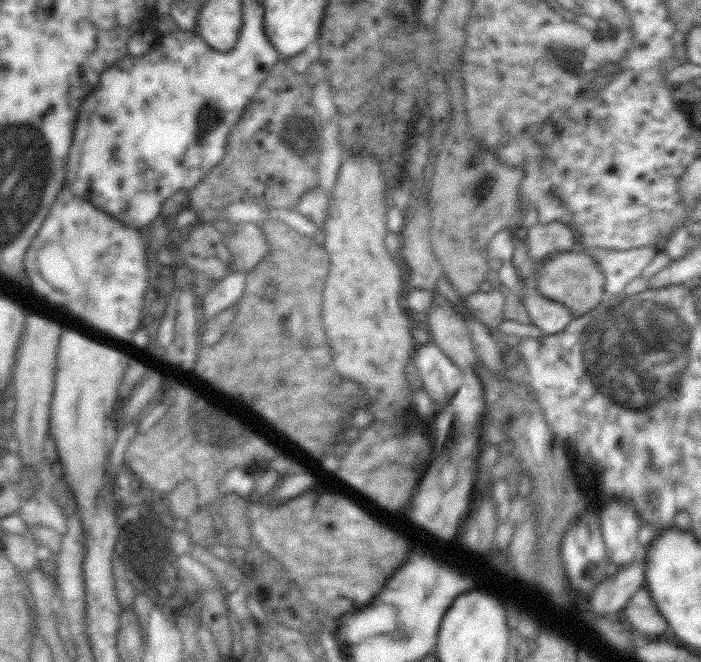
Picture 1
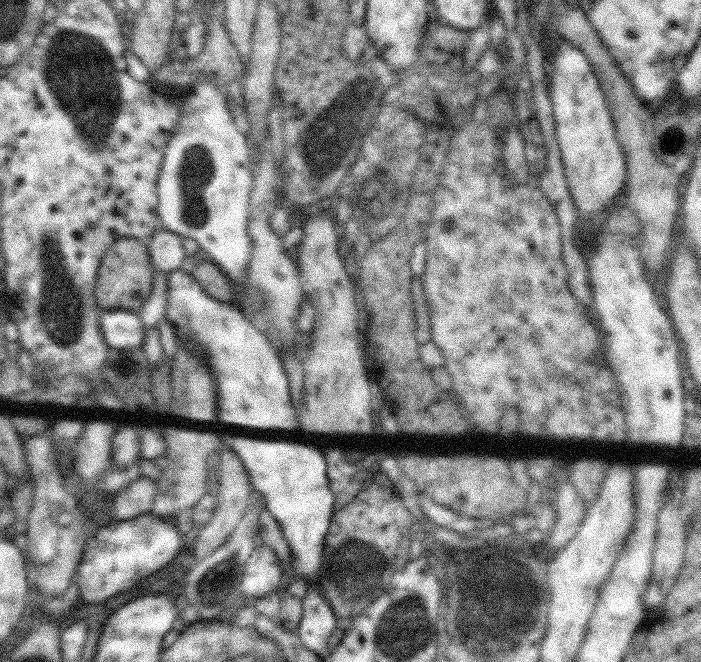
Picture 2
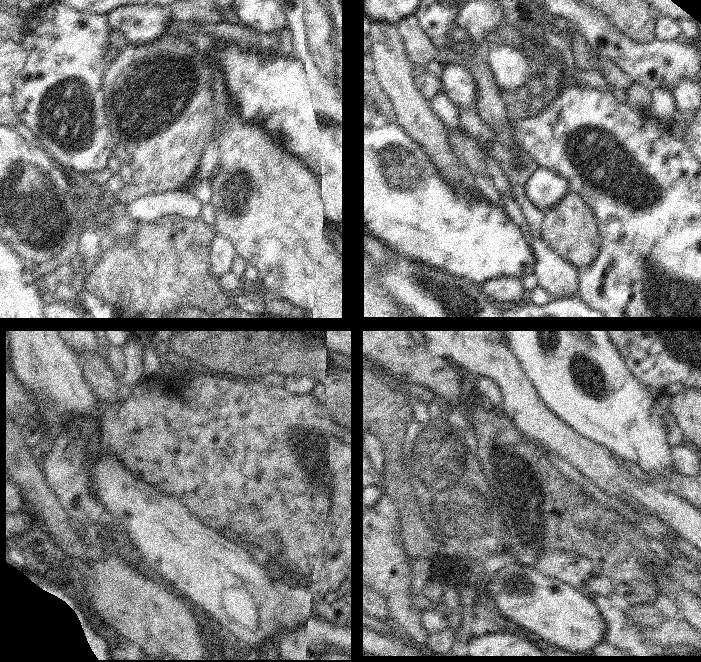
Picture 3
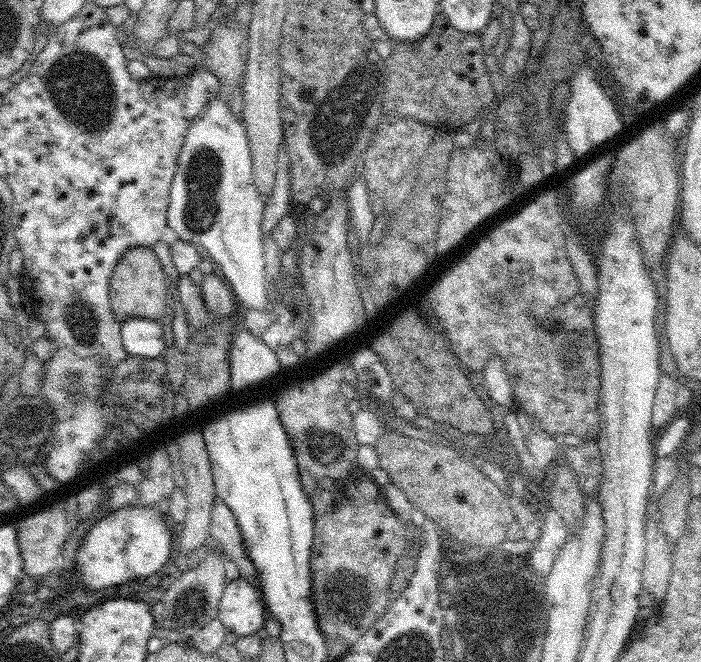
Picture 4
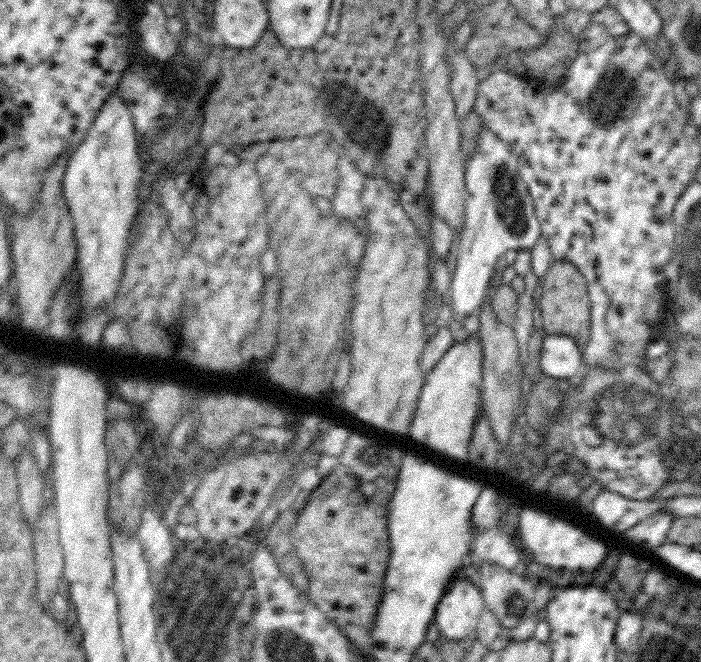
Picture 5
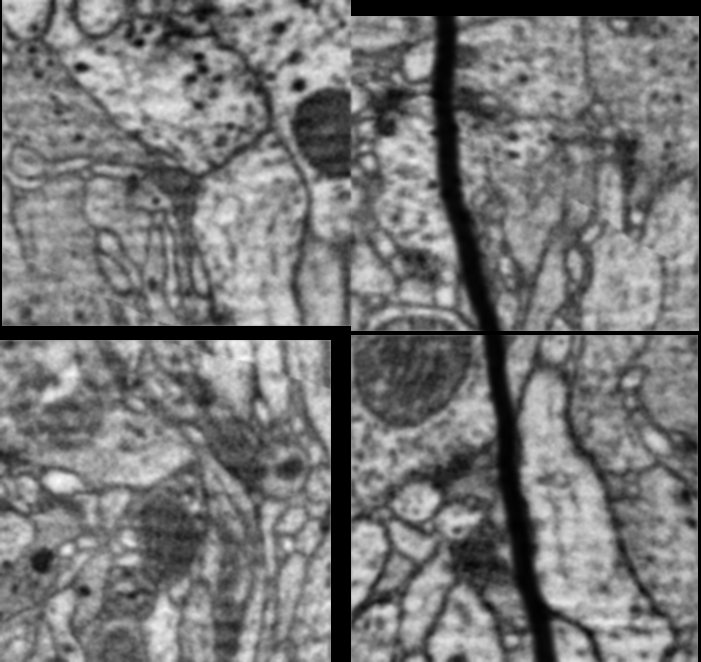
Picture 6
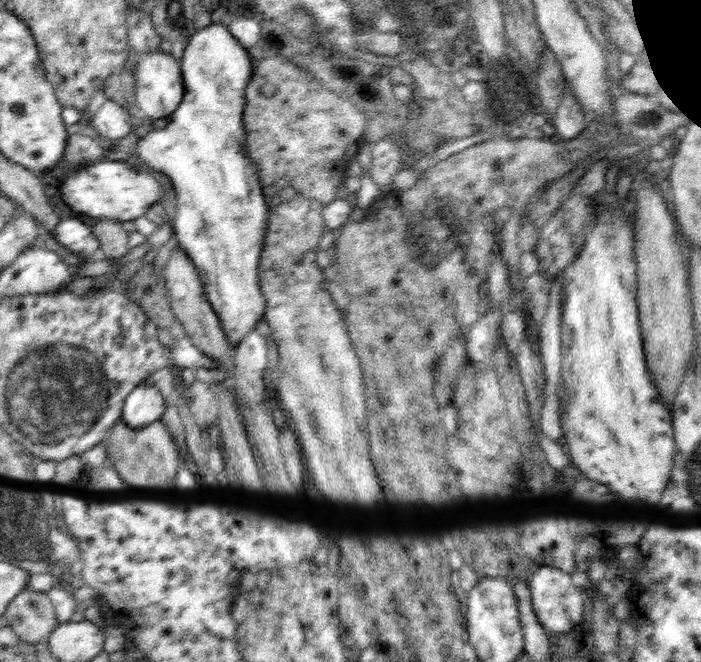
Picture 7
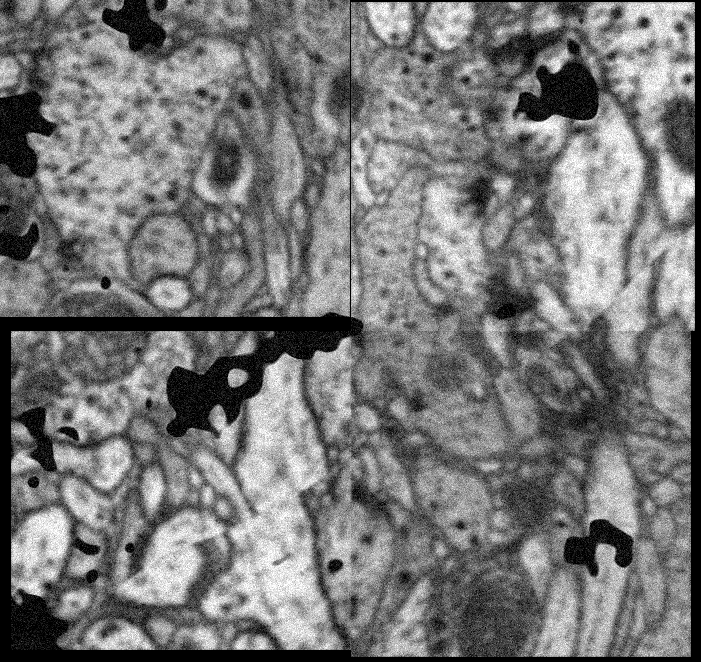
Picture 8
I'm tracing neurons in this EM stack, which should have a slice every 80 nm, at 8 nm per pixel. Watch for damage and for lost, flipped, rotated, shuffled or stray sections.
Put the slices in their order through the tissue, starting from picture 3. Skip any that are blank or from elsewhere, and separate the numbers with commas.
3, 2, 4, 5, 8, 7, 6, 1

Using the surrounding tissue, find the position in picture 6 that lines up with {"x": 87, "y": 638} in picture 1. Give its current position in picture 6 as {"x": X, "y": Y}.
{"x": 246, "y": 635}

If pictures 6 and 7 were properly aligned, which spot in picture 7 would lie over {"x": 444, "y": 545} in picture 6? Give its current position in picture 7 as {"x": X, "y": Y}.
{"x": 47, "y": 213}

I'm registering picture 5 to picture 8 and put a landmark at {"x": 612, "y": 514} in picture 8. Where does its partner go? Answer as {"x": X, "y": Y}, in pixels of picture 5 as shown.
{"x": 78, "y": 484}

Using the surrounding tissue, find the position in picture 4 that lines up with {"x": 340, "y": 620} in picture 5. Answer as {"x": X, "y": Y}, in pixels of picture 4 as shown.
{"x": 356, "y": 628}

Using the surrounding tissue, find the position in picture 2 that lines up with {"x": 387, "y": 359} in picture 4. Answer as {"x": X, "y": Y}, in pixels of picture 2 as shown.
{"x": 402, "y": 419}

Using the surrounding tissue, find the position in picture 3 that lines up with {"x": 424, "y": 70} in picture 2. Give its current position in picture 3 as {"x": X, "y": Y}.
{"x": 482, "y": 584}

